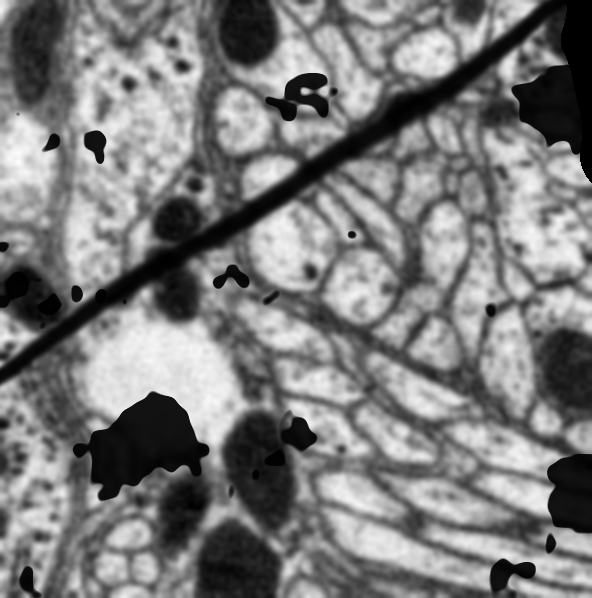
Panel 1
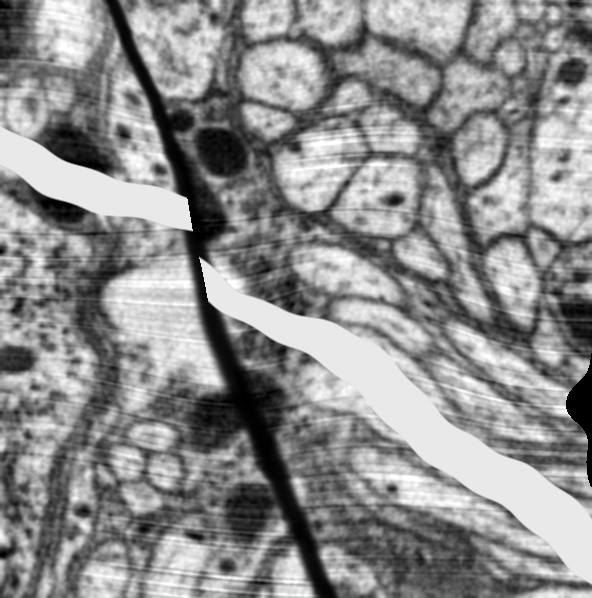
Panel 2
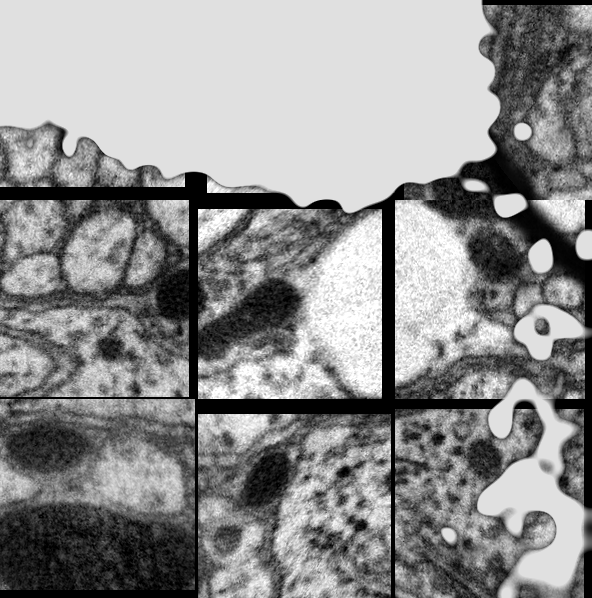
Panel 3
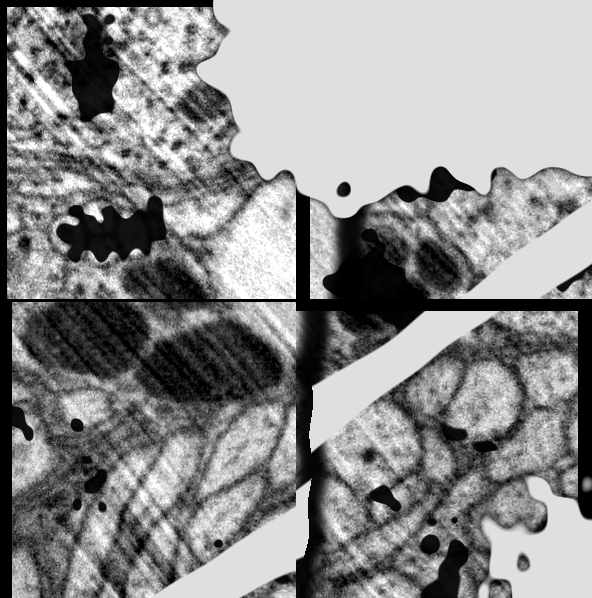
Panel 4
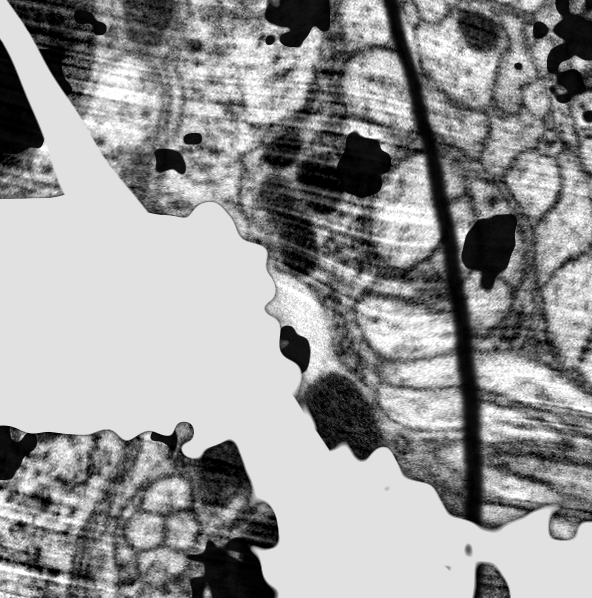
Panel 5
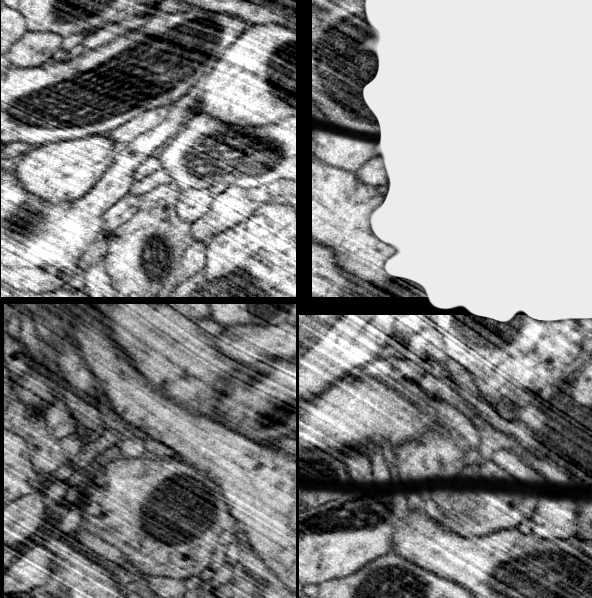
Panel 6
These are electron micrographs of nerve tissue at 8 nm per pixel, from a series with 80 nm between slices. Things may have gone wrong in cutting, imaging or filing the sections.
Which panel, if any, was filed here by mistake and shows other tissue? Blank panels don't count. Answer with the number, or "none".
6

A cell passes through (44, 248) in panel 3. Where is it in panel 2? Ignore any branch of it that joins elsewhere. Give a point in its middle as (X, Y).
(331, 14)

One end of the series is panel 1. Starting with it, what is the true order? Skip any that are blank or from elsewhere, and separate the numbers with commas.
1, 4, 5, 2, 3

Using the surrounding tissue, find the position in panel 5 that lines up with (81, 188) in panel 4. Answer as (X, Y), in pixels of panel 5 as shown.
(106, 552)

